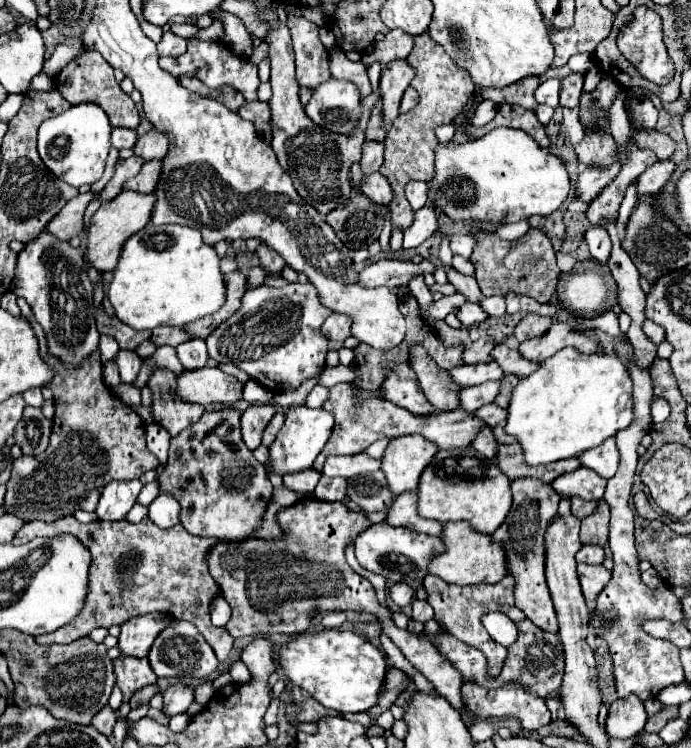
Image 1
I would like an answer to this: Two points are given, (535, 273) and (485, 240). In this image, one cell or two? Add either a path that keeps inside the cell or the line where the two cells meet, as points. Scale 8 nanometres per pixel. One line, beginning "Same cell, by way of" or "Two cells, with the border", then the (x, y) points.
Same cell, by way of (505, 272)

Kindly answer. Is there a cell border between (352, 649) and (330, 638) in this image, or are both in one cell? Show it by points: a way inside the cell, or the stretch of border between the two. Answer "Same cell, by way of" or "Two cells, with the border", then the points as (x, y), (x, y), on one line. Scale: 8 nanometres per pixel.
Same cell, by way of (341, 641)

